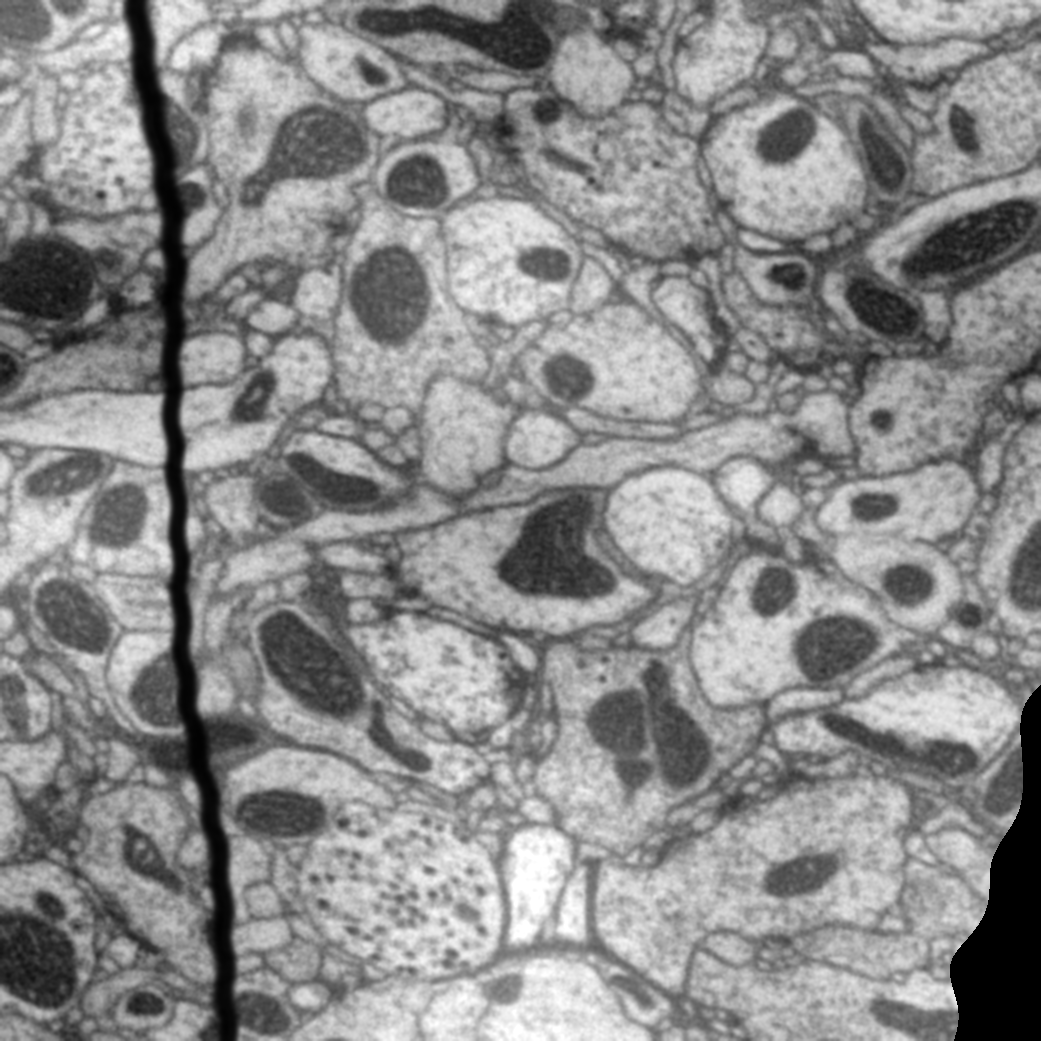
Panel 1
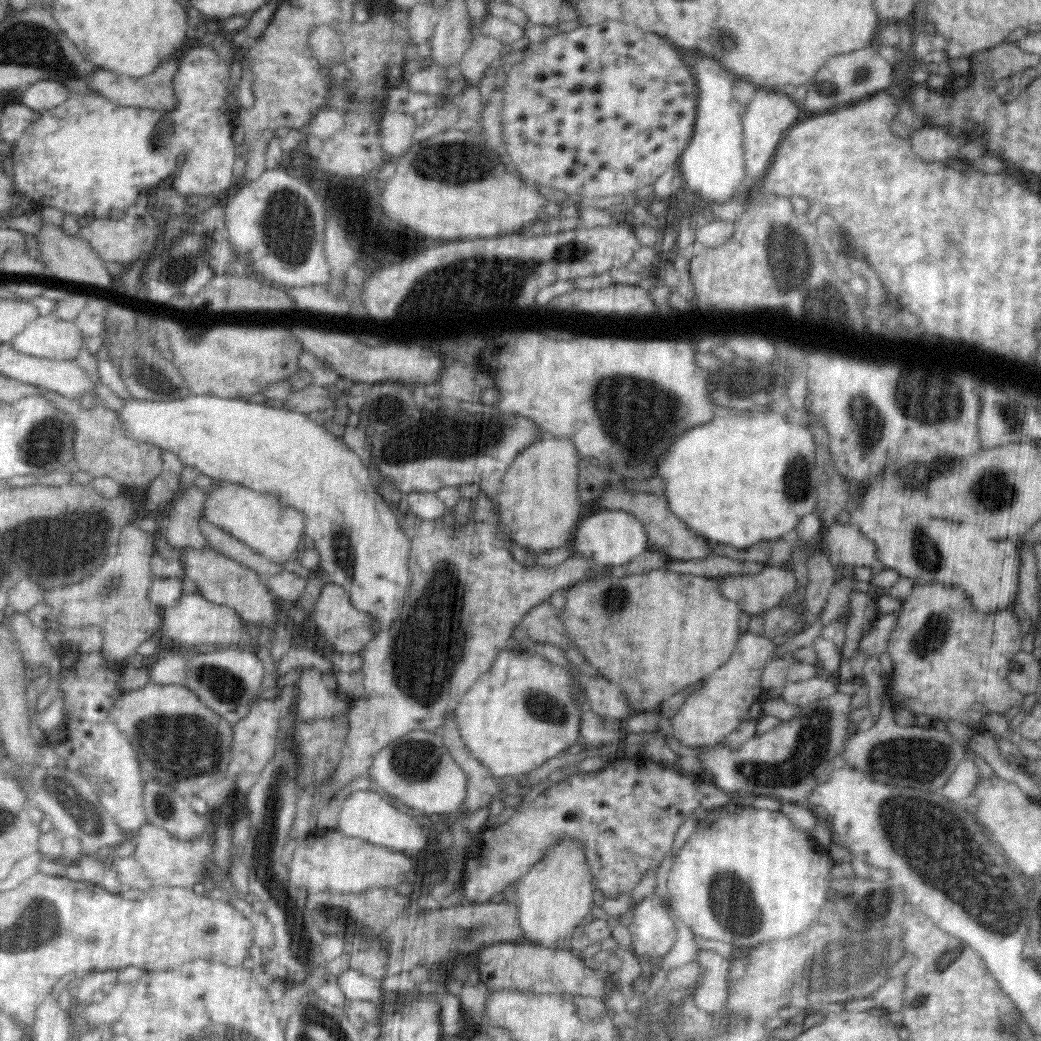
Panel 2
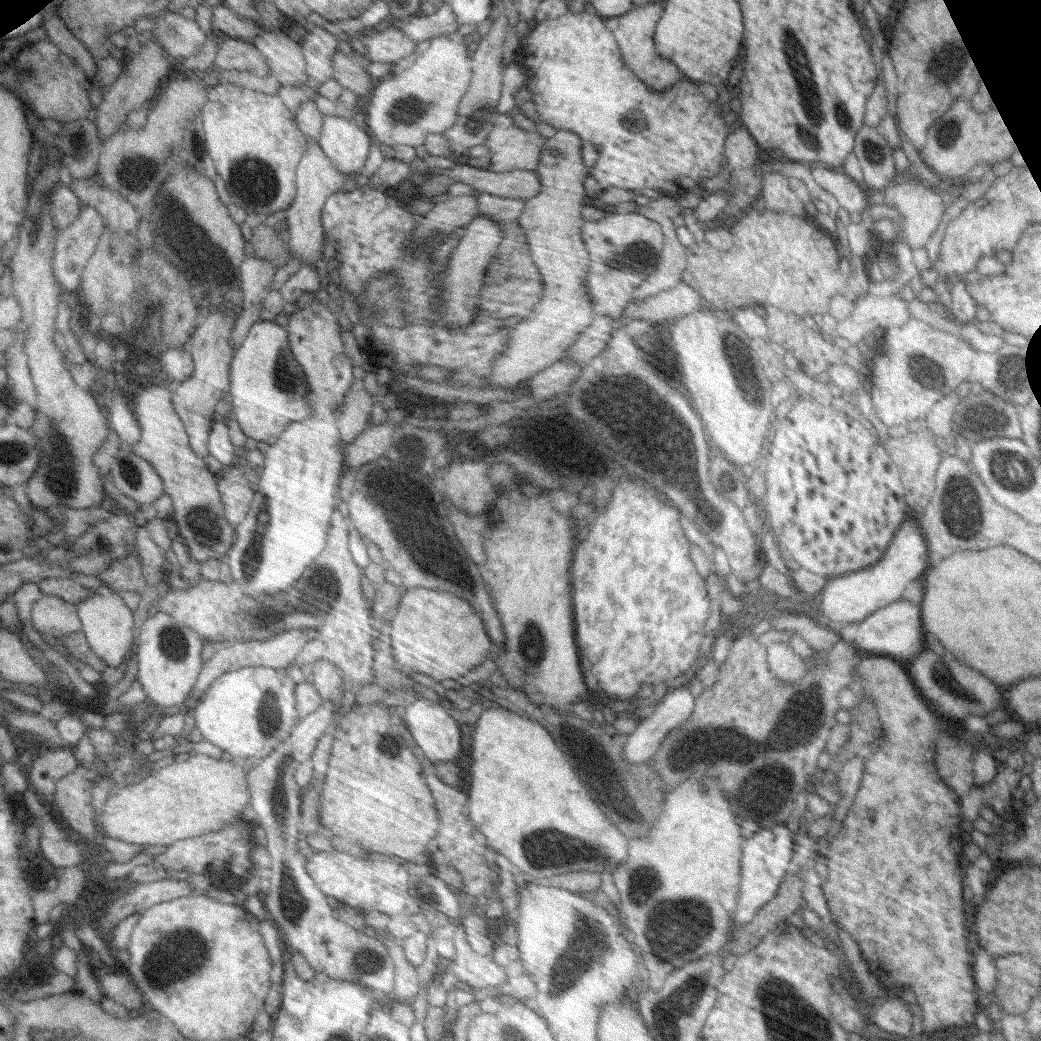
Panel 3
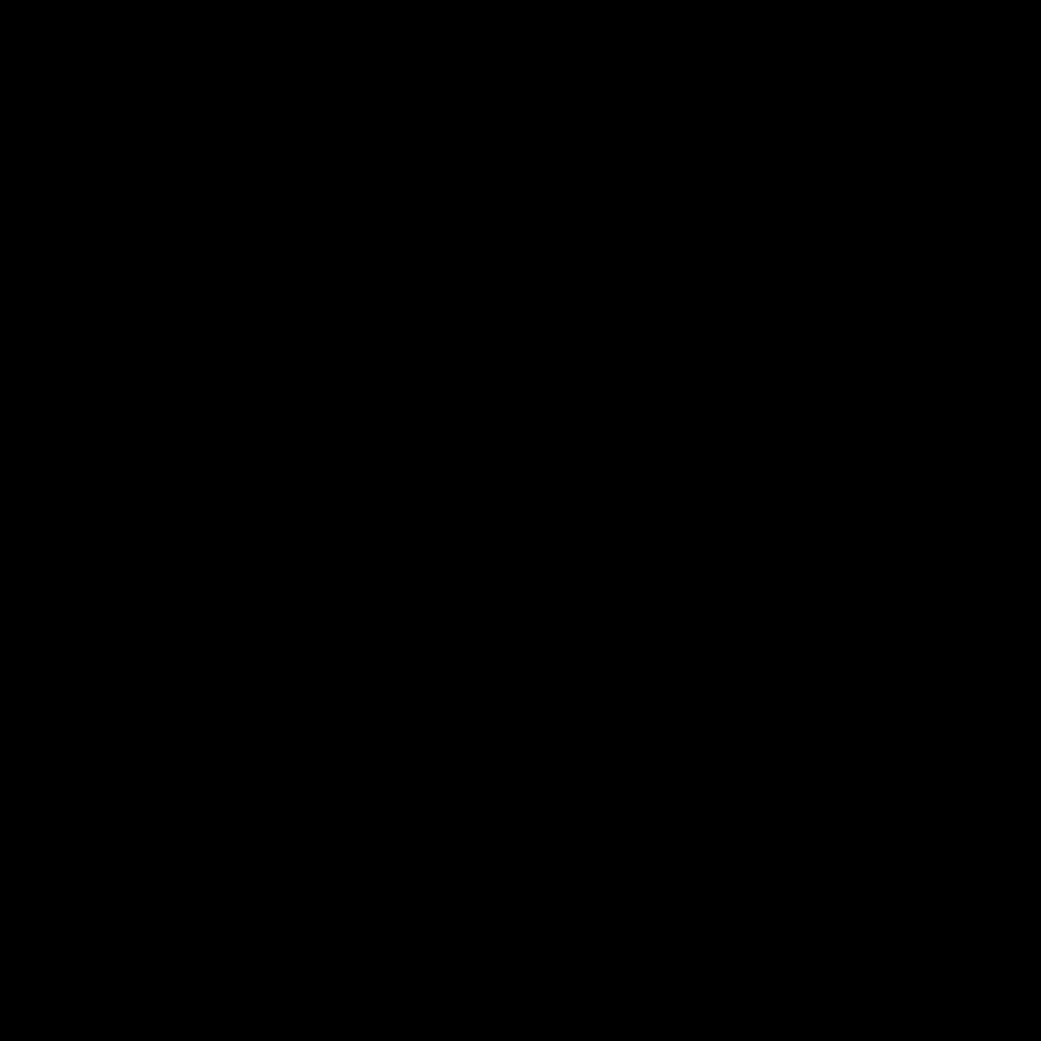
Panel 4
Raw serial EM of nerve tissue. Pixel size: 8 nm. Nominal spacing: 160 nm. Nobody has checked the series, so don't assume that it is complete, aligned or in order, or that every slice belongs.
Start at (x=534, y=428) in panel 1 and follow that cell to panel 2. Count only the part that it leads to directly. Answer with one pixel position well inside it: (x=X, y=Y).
(x=614, y=537)

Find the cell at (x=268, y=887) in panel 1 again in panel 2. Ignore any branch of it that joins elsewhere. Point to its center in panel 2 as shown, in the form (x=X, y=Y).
(x=485, y=50)

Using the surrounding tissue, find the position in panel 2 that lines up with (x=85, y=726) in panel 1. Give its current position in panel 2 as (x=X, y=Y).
(x=217, y=174)

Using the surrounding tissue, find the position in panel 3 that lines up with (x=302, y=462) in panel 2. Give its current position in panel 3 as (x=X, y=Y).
(x=311, y=411)

